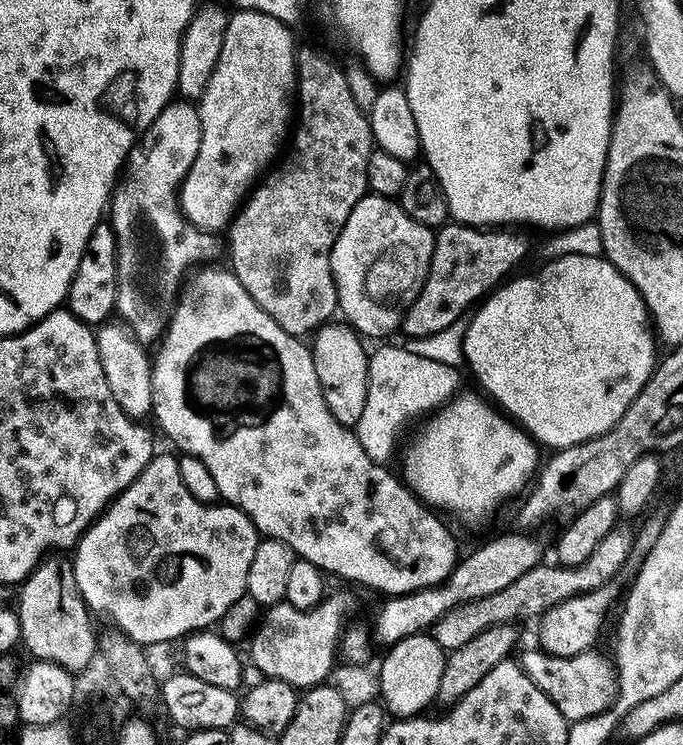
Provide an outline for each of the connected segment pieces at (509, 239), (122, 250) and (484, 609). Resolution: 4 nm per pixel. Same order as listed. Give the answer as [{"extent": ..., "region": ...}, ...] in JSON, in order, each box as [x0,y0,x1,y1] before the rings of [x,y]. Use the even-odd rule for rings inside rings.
[{"extent":[402,222,530,337],"region":[[[449,222],[439,229],[432,242],[430,270],[422,290],[406,310],[402,321],[405,337],[429,336],[438,334],[438,330],[446,330],[446,326],[461,320],[473,305],[483,301],[493,289],[505,283],[517,271],[515,268],[523,262],[524,255],[530,252],[528,240],[520,232],[523,231],[508,226],[455,222]]]},{"extent":[110,98,222,346],"region":[[[183,98],[173,99],[152,124],[151,136],[153,142],[148,154],[141,162],[135,158],[127,161],[126,175],[117,183],[110,197],[110,223],[118,250],[115,315],[145,346],[151,345],[151,340],[152,343],[159,341],[168,327],[168,318],[178,299],[185,273],[197,266],[219,261],[216,259],[220,252],[222,256],[221,237],[194,227],[181,212],[178,199],[180,183],[190,166],[194,166],[198,154],[199,107]]]},{"extent":[430,522,636,653],"region":[[[620,522],[616,527],[598,542],[598,546],[582,566],[572,566],[567,568],[555,562],[542,562],[518,582],[510,582],[506,590],[498,590],[498,594],[490,594],[490,598],[478,598],[474,602],[462,602],[462,606],[454,606],[454,610],[446,610],[442,618],[438,618],[430,629],[430,635],[438,646],[444,649],[445,653],[452,652],[463,646],[478,634],[482,634],[488,627],[495,624],[513,624],[518,620],[532,620],[549,612],[558,602],[566,602],[566,598],[574,598],[578,594],[586,594],[590,590],[598,590],[598,586],[613,583],[620,576],[622,566],[626,558],[630,558],[630,550],[634,546],[636,533],[631,523]],[[549,563],[549,564],[548,564]]]}]

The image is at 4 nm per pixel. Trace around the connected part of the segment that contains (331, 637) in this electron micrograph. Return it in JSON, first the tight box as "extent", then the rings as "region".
{"extent":[250,592,356,690],"region":[[[348,592],[325,595],[313,608],[296,608],[287,602],[271,605],[251,633],[250,663],[264,678],[290,682],[298,690],[325,683],[332,672],[332,663],[338,660],[338,645],[355,608],[356,600]]]}

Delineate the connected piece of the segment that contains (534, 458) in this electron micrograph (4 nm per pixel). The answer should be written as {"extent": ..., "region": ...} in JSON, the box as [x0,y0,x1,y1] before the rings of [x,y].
{"extent":[402,393,540,522],"region":[[[459,393],[426,423],[404,456],[402,478],[415,495],[433,509],[442,508],[460,514],[468,522],[478,522],[510,496],[519,495],[539,469],[540,448],[536,441],[479,393]]]}

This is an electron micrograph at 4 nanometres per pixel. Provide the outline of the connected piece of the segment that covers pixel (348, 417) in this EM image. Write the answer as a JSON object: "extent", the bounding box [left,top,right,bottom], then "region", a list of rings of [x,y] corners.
{"extent":[310,322,369,429],"region":[[[329,322],[316,329],[310,340],[312,361],[330,414],[334,414],[342,426],[355,429],[358,418],[362,418],[362,409],[366,407],[369,353],[364,352],[365,341],[355,328],[344,322],[336,323]]]}

